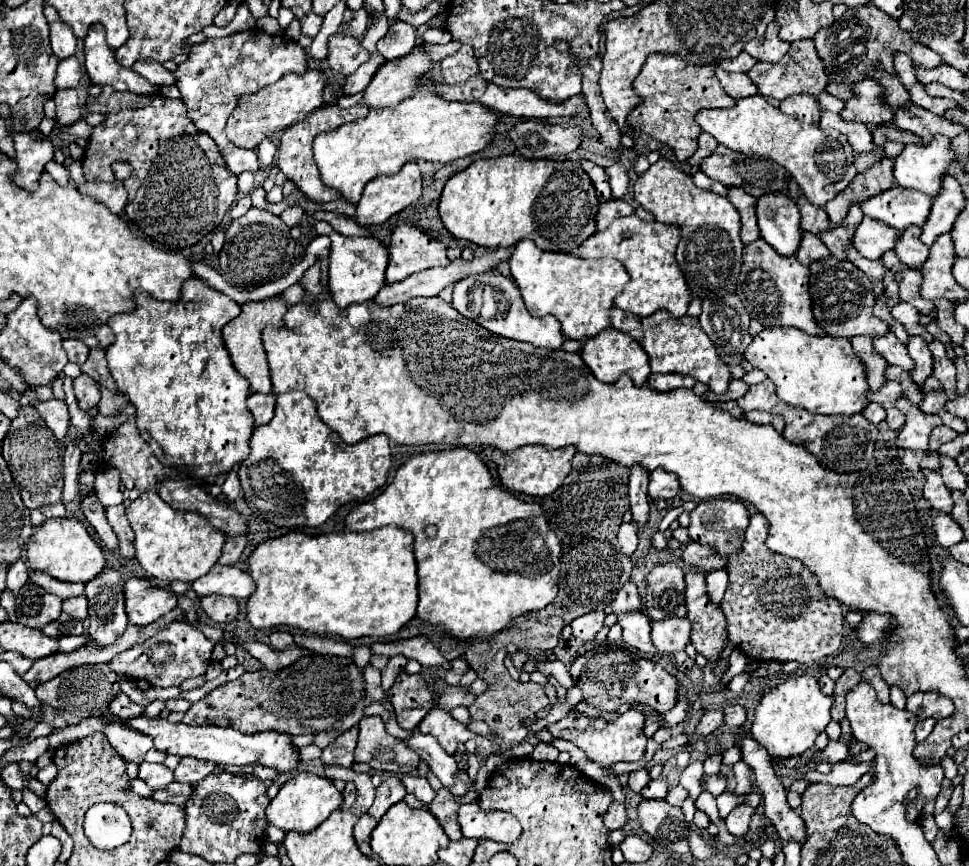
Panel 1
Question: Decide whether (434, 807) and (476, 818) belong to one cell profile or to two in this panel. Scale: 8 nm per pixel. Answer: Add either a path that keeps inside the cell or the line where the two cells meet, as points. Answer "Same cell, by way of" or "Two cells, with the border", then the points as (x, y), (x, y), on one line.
Two cells, with the border (464, 837), (458, 821), (459, 808), (463, 804), (471, 804), (476, 801)

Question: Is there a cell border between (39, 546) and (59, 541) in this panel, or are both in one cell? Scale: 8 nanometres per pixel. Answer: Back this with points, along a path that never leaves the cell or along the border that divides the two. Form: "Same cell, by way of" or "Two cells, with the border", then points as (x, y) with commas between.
Same cell, by way of (50, 548)

